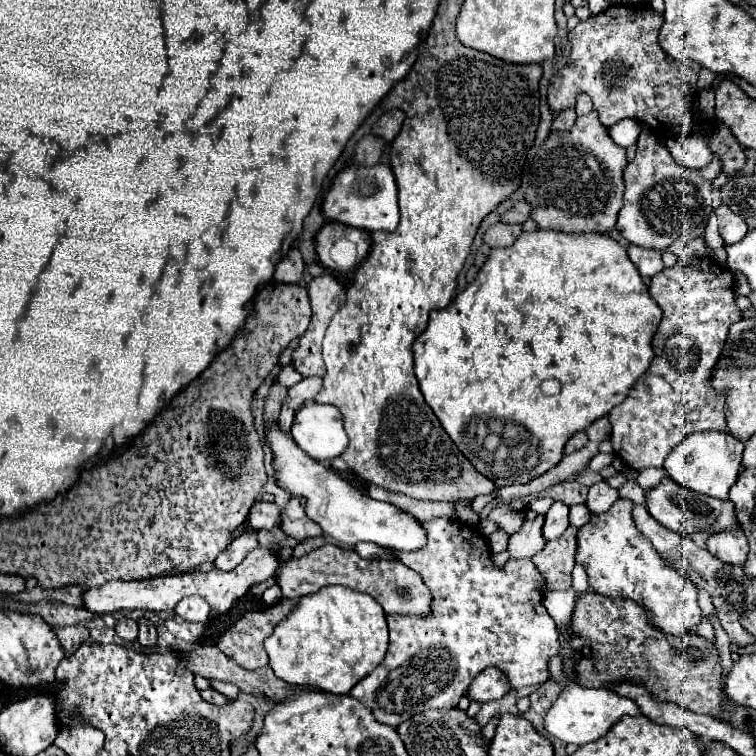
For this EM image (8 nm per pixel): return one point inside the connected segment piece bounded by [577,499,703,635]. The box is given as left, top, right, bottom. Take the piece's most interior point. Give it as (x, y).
(621, 562)

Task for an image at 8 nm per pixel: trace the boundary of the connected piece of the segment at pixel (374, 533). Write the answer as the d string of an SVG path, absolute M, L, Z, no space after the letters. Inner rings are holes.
M273 425L273 429L267 433L267 443L275 457L273 463L277 469L279 485L285 487L291 495L303 495L307 499L305 511L309 519L323 527L325 535L333 537L343 545L371 541L395 551L419 551L427 545L427 529L415 515L361 493L345 479L341 479L337 471L329 469L327 465L311 459L305 451L301 451L289 435L279 431L277 425Z

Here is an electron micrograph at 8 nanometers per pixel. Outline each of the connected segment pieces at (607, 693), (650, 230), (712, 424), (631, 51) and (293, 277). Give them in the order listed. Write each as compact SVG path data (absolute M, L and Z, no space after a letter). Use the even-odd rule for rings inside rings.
M569 683L569 687L565 691L561 691L555 705L547 711L545 729L551 735L555 735L557 739L561 739L563 743L585 745L585 743L591 743L591 741L599 739L623 715L639 717L643 713L639 711L639 705L633 699L623 697L623 695L615 693L613 689L607 689L607 687L587 689L587 687L579 687L575 683Z
M645 127L639 135L637 155L627 163L623 171L625 197L619 211L617 231L633 245L665 251L681 237L701 237L711 215L711 185L719 175L721 161L715 155L713 161L699 169L687 169L679 165L673 155L661 145L655 135Z
M711 257L663 269L651 279L649 293L663 309L663 319L653 337L655 359L627 399L611 411L613 449L637 471L663 467L667 455L695 431L727 429L723 413L727 393L711 387L711 375L731 323L741 321L741 311L735 305L733 275Z
M611 5L607 11L591 15L587 21L581 21L575 29L569 31L569 65L563 67L549 83L547 99L551 111L557 115L561 111L573 109L577 97L581 93L587 93L593 99L595 111L599 113L599 121L605 127L611 127L623 119L635 119L655 133L665 131L665 135L671 135L677 127L681 127L681 135L691 135L709 129L705 125L699 125L693 115L693 95L697 85L697 73L701 67L695 61L677 61L665 55L665 51L657 43L661 25L663 17L655 13L649 5Z
M291 247L287 257L275 267L275 279L279 283L299 283L303 279L305 261L297 247Z

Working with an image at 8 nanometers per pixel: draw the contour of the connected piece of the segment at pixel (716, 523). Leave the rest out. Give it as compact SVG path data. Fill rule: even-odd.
M665 477L655 489L647 491L647 509L651 515L667 529L673 529L683 535L707 531L707 533L721 533L721 531L731 531L739 527L739 521L735 517L735 505L725 499L711 499L707 495L699 495L693 491L687 491L687 487L679 487L675 479Z

